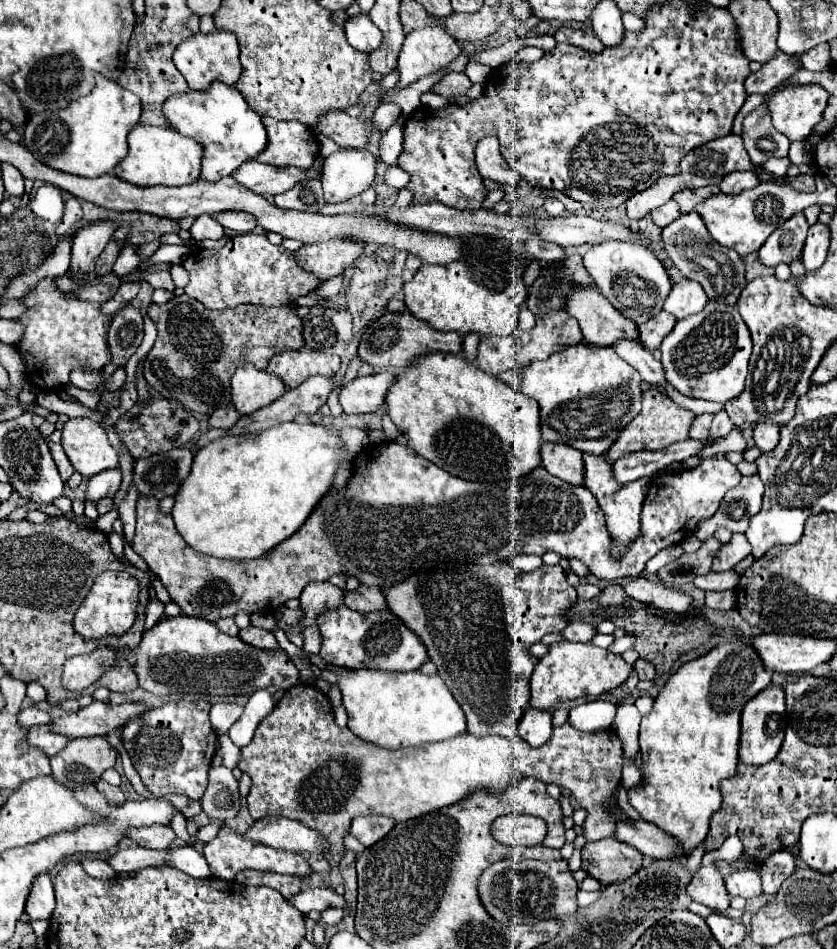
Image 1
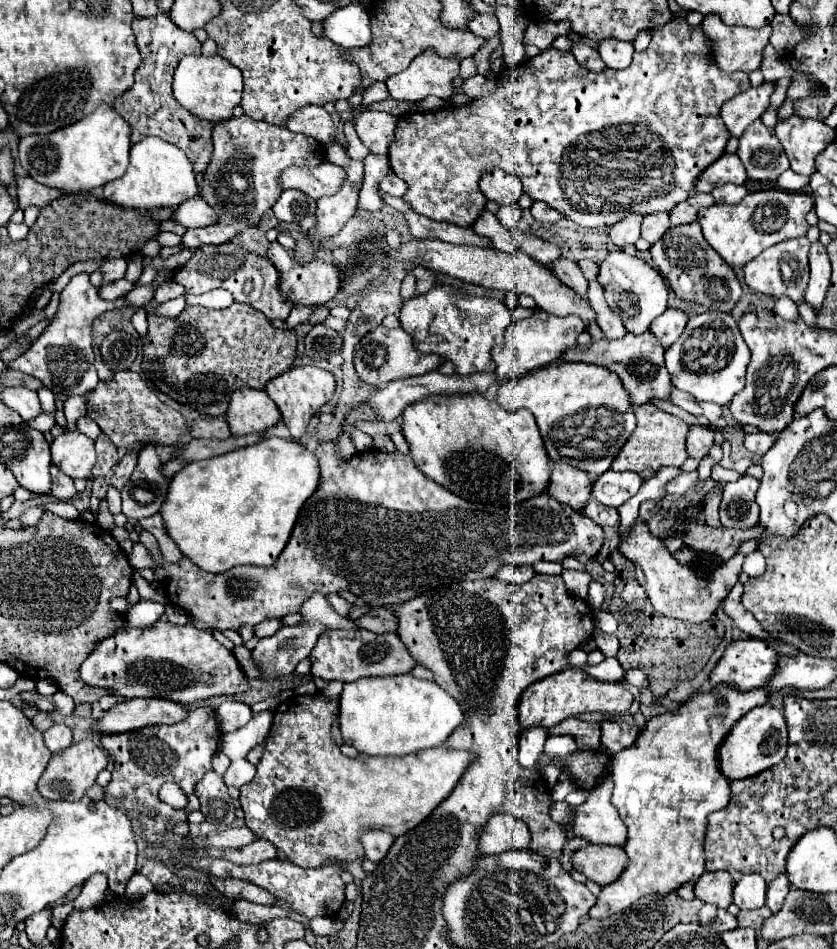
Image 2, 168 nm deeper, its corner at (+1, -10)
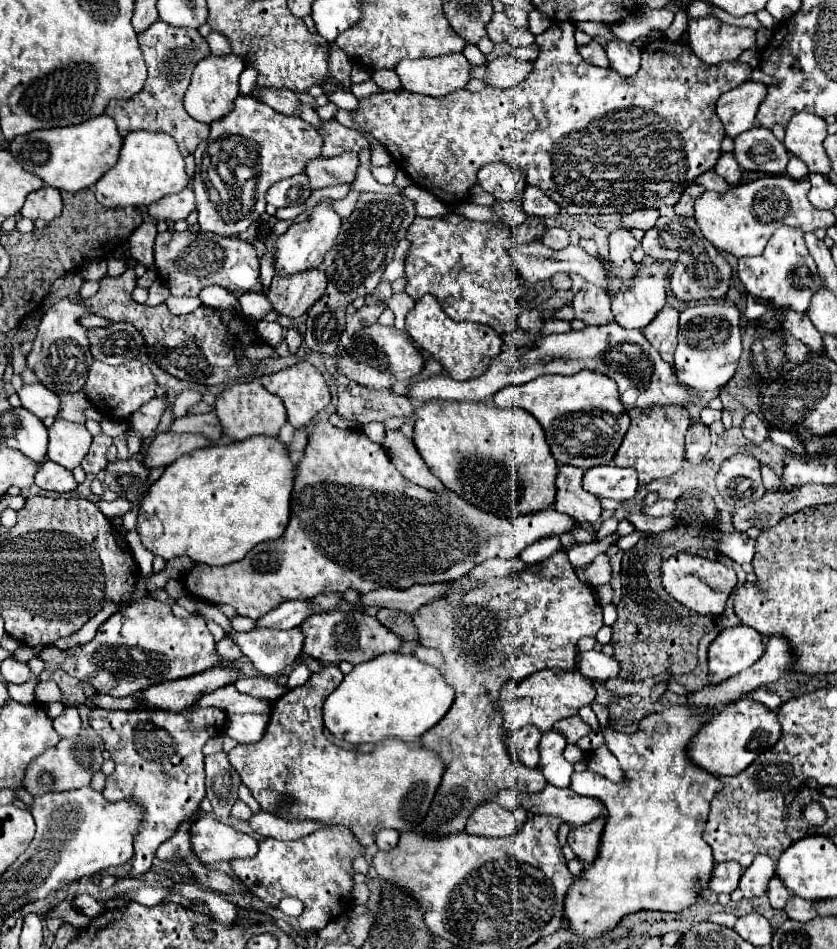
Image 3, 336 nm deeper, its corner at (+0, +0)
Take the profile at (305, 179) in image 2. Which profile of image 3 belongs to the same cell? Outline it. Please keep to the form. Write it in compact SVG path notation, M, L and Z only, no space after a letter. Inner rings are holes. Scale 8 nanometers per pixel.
M341 154L335 158L313 159L313 162L307 164L305 172L309 178L313 178L313 170L317 170L317 180L309 180L311 190L315 190L315 188L325 188L335 184L351 184L355 180L357 166L359 166L357 154ZM319 168L321 168L321 174L319 174Z

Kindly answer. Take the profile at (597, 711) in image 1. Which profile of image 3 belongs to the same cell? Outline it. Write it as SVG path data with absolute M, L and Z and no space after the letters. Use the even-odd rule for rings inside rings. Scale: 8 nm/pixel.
M555 730L543 734L539 742L539 754L541 754L539 770L543 772L549 784L559 788L569 786L569 778L573 774L573 766L569 766L569 762L563 758L565 746L567 746L565 738Z

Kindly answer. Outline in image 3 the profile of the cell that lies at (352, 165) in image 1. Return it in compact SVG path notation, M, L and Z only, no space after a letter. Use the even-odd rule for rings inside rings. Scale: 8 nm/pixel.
M319 202L309 220L293 224L285 234L275 236L269 232L267 236L261 236L259 240L265 244L265 254L273 254L275 274L291 276L291 274L297 274L297 272L303 272L309 268L317 268L323 262L327 250L333 246L333 242L339 234L339 228L341 228L339 214L335 214L335 210L327 202Z

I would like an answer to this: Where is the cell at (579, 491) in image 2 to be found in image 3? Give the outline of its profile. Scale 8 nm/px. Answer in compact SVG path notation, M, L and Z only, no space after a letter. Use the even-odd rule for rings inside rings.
M563 464L557 476L557 498L555 510L571 516L579 524L595 524L601 518L599 498L585 492L581 486L583 470Z

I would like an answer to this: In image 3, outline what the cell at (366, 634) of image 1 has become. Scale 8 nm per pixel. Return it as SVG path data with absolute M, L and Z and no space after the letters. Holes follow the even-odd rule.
M353 610L319 612L319 614L313 614L313 618L307 618L305 622L301 622L299 628L305 632L303 652L315 660L321 660L323 664L339 664L343 660L351 664L361 664L385 652L399 652L403 644L391 630L387 630L381 622L377 622L377 618L365 612L353 612Z

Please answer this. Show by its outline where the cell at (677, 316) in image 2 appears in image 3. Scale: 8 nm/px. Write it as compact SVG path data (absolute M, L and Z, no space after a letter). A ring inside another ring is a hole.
M665 306L657 318L643 330L645 338L657 348L661 358L669 364L673 364L673 352L677 346L677 326L679 322L679 312L671 306Z

